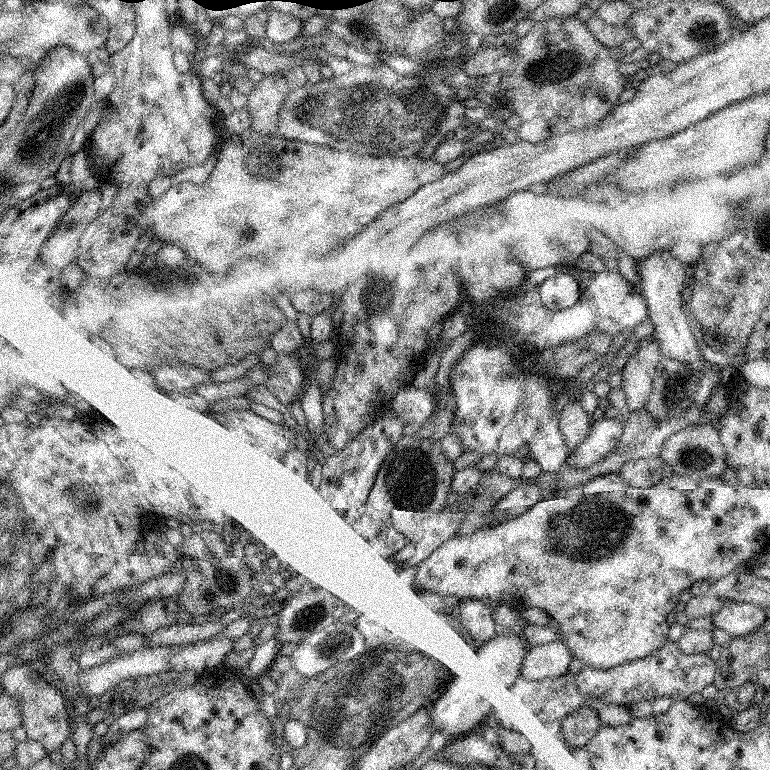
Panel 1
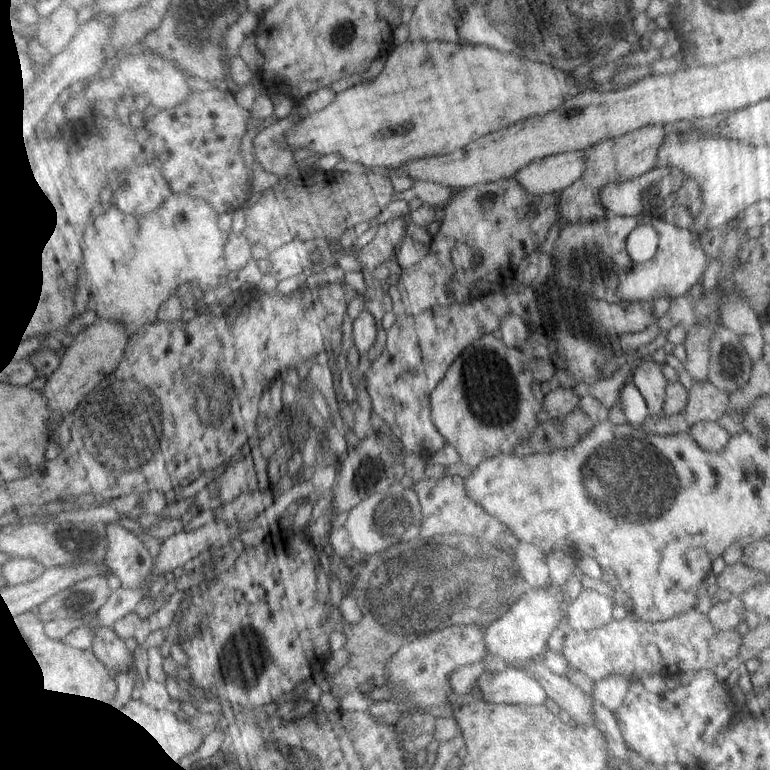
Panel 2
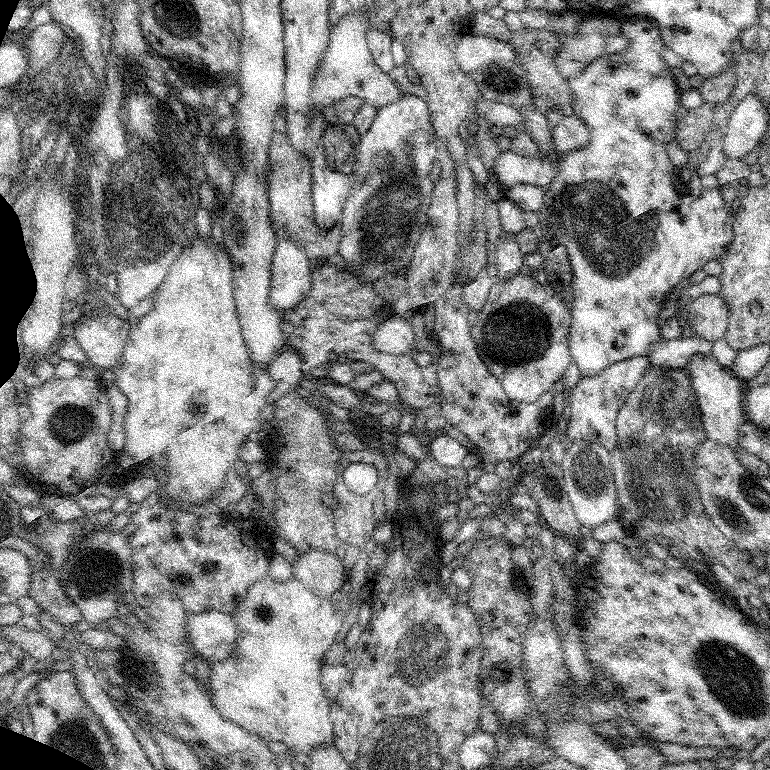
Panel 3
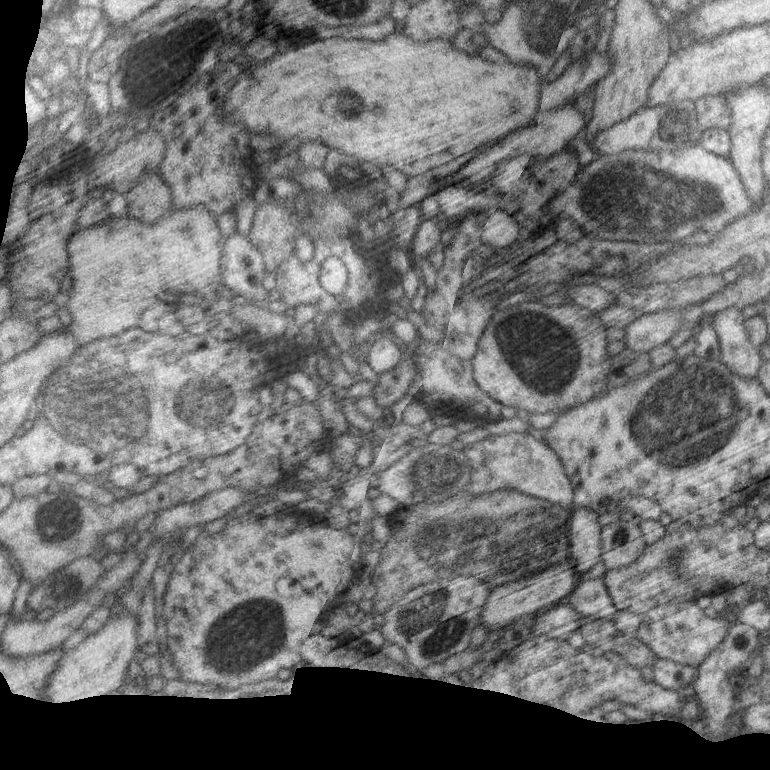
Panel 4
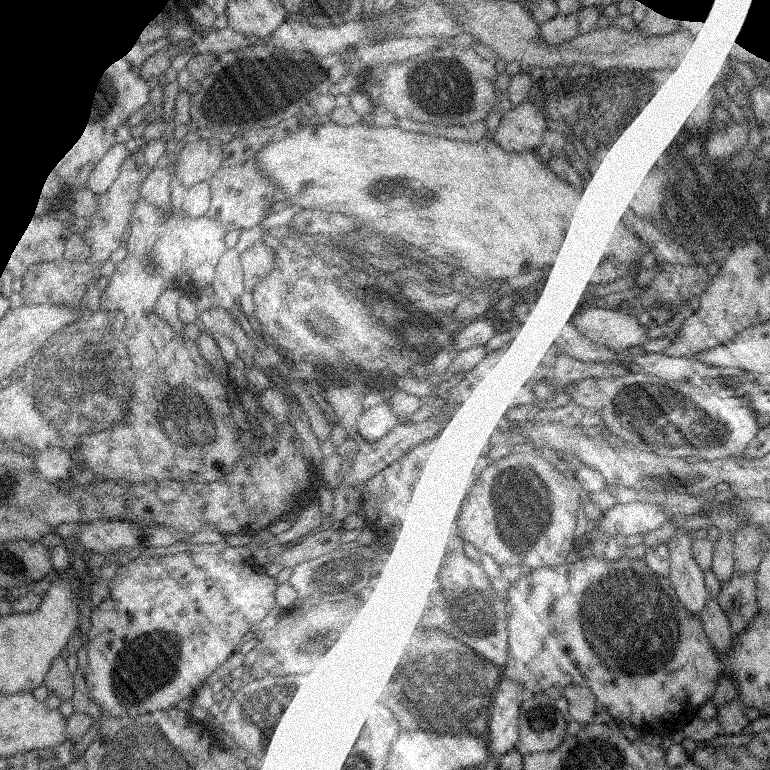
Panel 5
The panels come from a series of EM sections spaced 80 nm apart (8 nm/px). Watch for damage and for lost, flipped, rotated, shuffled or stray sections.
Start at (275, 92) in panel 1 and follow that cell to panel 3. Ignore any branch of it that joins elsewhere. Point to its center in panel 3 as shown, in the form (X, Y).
(103, 339)

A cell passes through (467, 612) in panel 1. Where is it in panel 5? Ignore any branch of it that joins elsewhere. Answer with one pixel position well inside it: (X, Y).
(502, 737)

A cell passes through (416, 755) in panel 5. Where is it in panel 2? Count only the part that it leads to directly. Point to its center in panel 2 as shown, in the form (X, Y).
(526, 630)

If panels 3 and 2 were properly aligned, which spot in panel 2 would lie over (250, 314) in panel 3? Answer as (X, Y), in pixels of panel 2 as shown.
(492, 146)

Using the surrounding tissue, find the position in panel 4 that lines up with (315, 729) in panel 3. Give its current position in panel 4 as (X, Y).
(99, 316)

